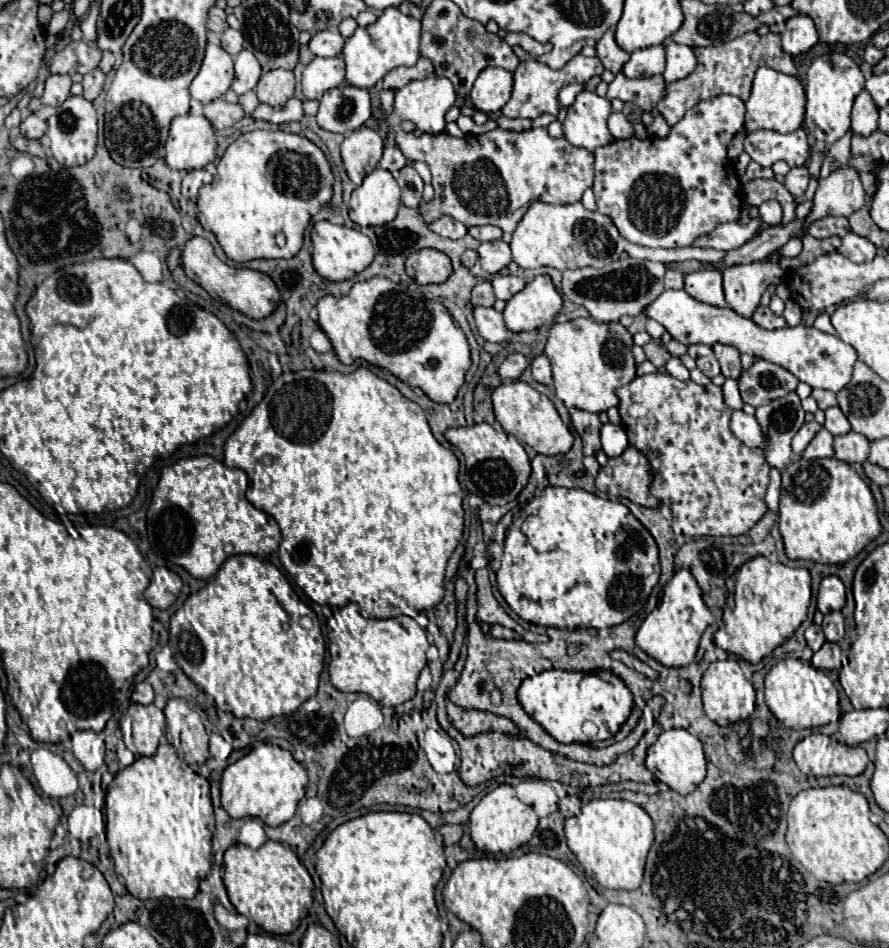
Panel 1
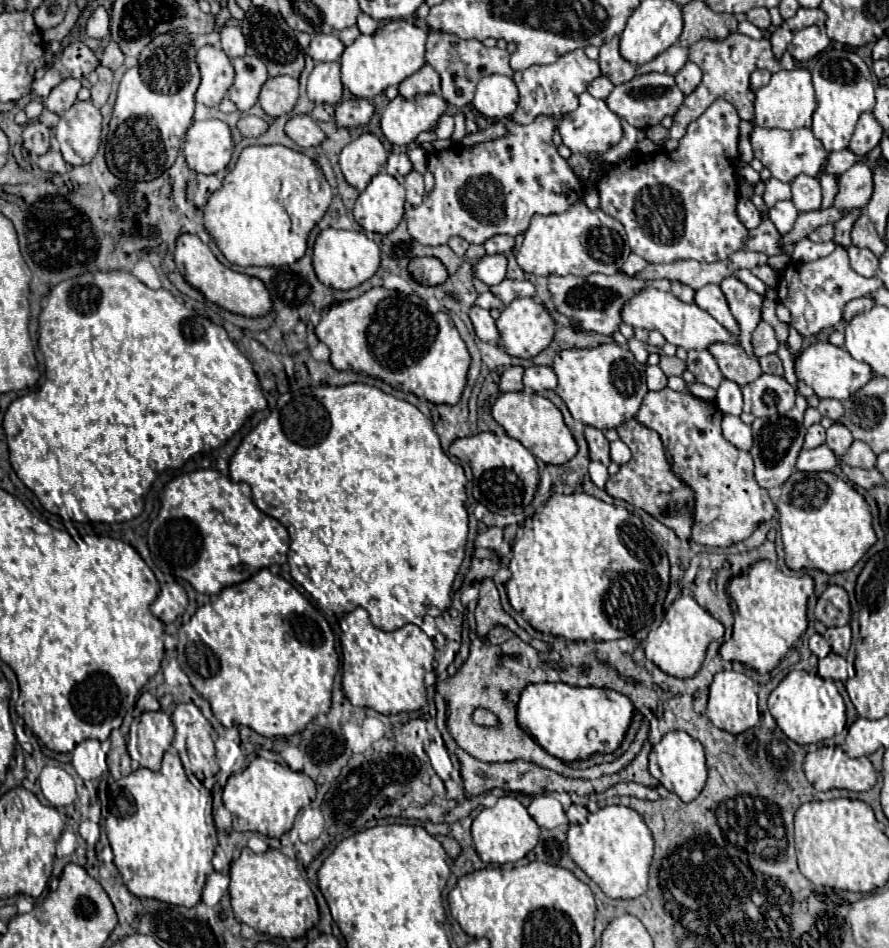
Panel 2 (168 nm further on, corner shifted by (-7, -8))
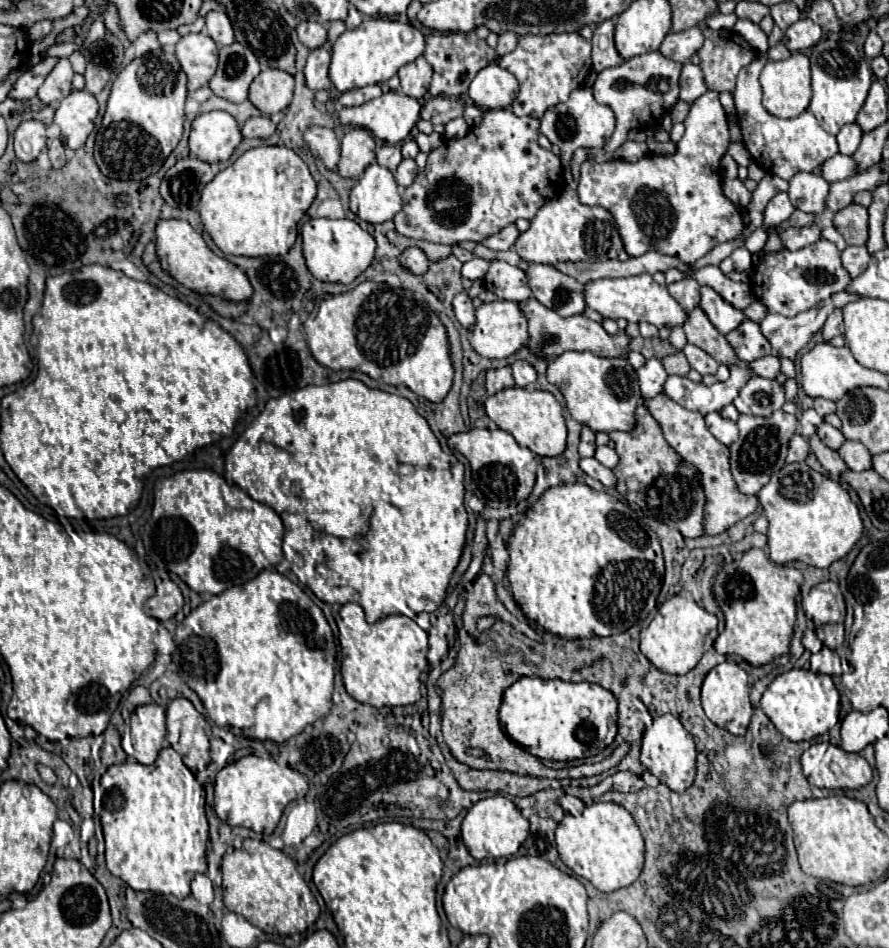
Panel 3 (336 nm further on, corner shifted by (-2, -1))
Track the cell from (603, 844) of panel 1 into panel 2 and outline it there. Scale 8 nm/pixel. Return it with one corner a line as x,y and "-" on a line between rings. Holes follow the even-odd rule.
605,806
589,814
587,824
573,824
567,832
573,862
609,896
637,898
647,892
649,864
653,858
653,834
645,820
627,806

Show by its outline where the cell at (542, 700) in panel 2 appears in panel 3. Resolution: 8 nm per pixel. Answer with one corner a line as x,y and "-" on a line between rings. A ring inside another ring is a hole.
520,677
504,691
498,719
502,731
530,755
552,761
574,761
594,757
614,741
618,719
616,705
616,697
594,683
-
580,709
588,709
590,715
582,719

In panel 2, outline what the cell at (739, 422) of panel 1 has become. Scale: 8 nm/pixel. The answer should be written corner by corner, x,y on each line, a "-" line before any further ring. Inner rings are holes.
725,414
723,416
723,436
737,446
739,450
751,450
753,444
753,434
751,434
751,426
747,426
741,418

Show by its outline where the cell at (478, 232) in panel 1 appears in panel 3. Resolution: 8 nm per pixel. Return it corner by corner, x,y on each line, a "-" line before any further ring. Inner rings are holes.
508,225
506,229
502,229
500,233
496,233
496,235
492,235
492,237
488,237
486,241
482,241
486,247
490,247
490,249
496,249
496,251
506,251
506,249
510,249
512,245
514,245
514,241
518,239
518,235
520,235
520,231
516,229
516,225

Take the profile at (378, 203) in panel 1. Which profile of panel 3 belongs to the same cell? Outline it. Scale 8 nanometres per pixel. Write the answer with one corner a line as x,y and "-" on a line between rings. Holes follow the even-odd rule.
378,163
368,165
360,175
360,183
350,193
350,211
366,223
384,223
390,221
400,209
402,209
402,197
398,193
394,175
388,169
382,169
382,165

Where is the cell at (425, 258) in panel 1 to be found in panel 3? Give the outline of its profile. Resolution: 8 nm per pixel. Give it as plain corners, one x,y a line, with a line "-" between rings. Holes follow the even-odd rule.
410,247
400,255
400,265
414,275
422,275
422,273
426,273
430,261
418,247

